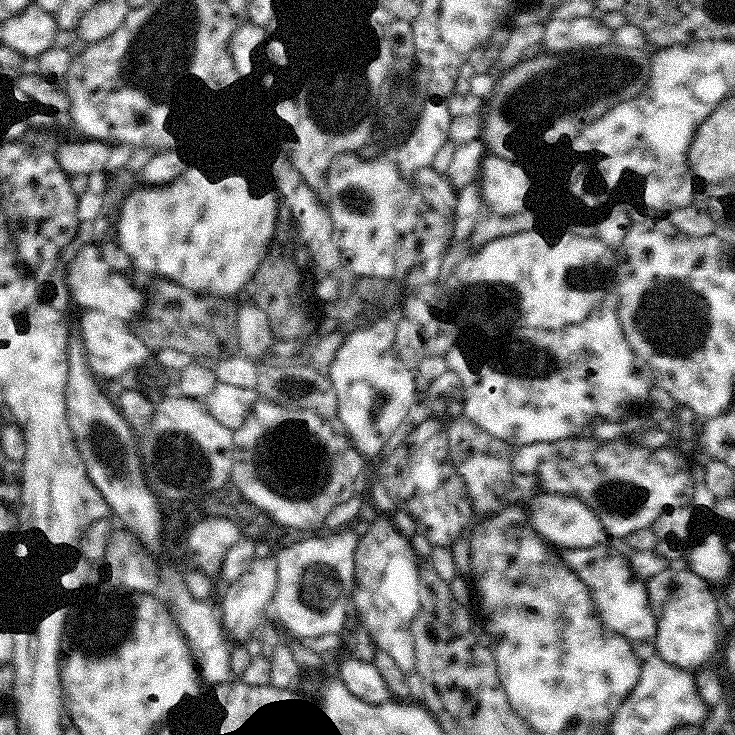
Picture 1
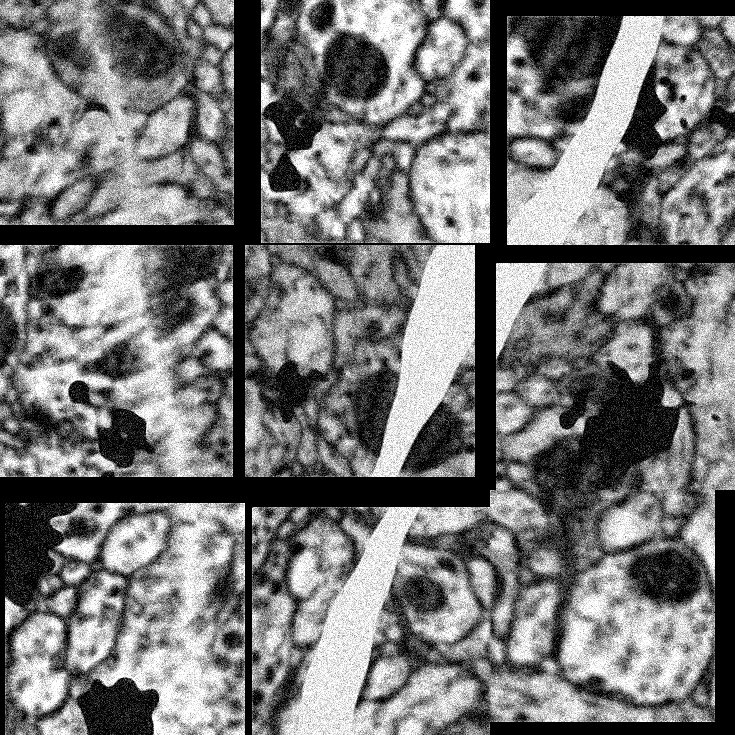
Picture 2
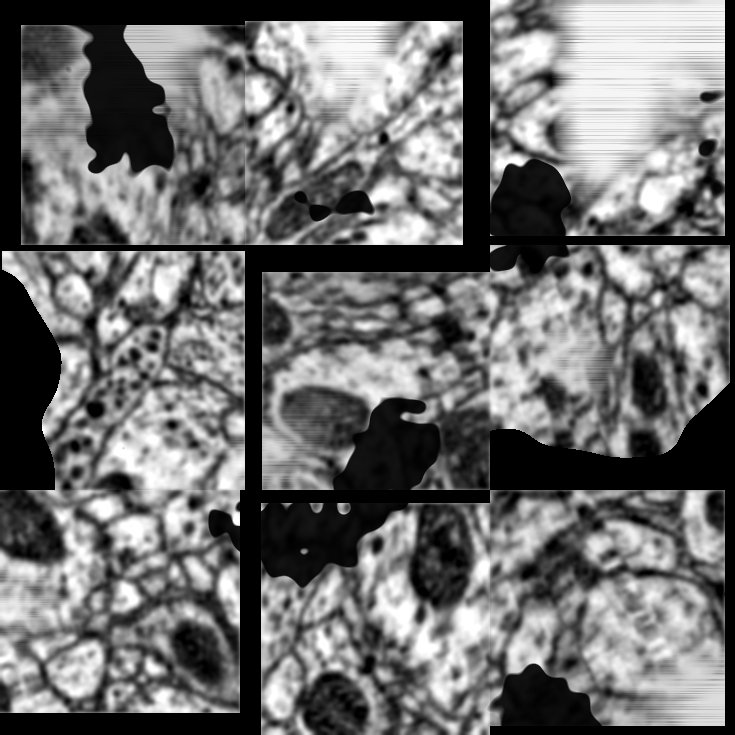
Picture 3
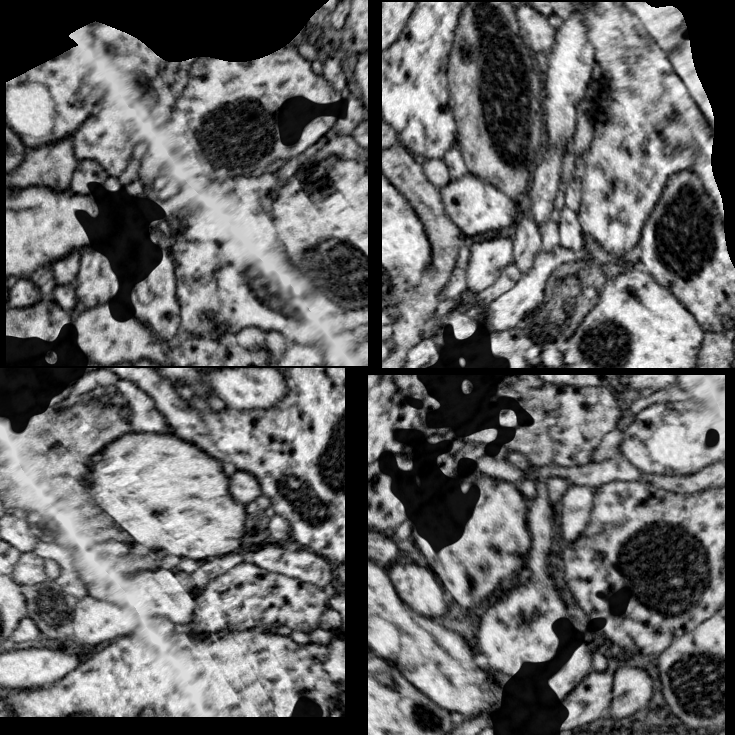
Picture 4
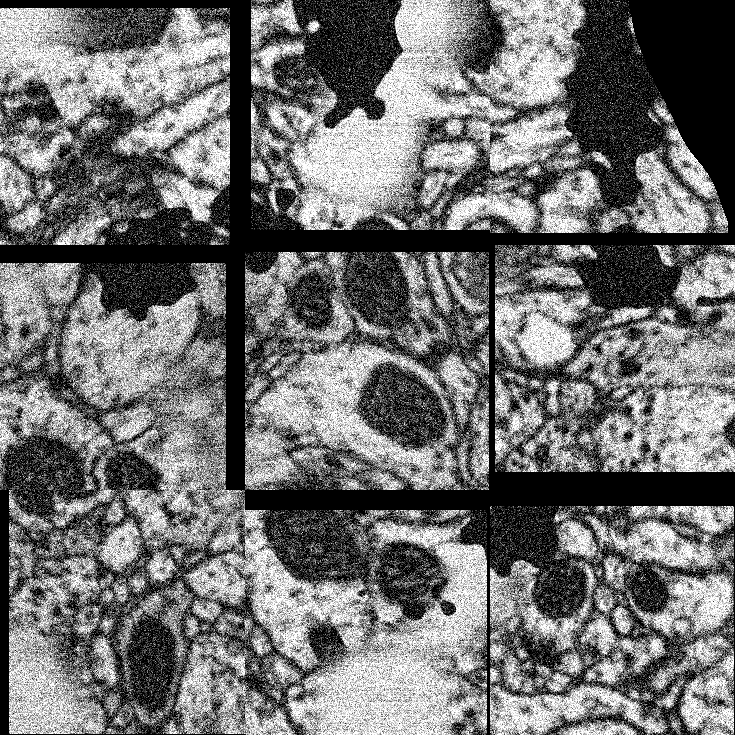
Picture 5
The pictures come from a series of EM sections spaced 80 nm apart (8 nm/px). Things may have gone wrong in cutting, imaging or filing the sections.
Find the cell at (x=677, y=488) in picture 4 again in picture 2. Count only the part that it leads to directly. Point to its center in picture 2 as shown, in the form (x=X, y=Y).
(x=371, y=323)

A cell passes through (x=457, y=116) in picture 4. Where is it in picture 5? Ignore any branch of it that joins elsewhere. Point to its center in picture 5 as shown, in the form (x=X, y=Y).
(x=151, y=648)

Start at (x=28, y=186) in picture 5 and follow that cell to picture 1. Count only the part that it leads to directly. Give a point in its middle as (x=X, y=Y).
(x=85, y=159)

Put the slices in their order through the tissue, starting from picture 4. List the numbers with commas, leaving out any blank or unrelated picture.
4, 2, 1, 5, 3

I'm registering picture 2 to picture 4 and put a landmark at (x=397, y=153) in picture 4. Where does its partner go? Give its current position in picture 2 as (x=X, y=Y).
(x=93, y=194)

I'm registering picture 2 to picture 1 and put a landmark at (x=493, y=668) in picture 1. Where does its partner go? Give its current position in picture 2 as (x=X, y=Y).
(x=210, y=648)

